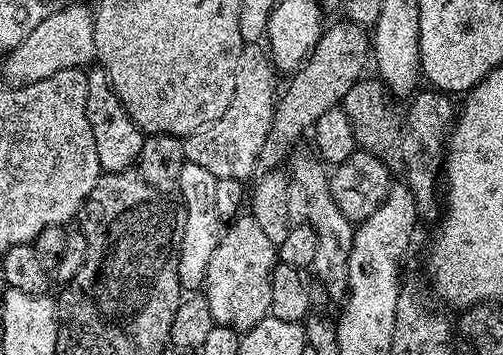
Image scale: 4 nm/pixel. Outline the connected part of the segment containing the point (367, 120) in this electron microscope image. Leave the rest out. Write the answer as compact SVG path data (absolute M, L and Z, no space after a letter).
M364 76L355 82L346 92L342 103L350 120L350 128L354 128L356 145L359 149L381 158L390 168L400 166L404 173L403 181L416 198L417 219L439 219L442 206L438 198L436 202L436 178L438 182L442 174L448 136L458 113L457 103L452 103L455 101L447 93L437 92L432 88L421 89L407 103L408 115L403 118L398 111L392 110L385 87L375 77L372 78Z

